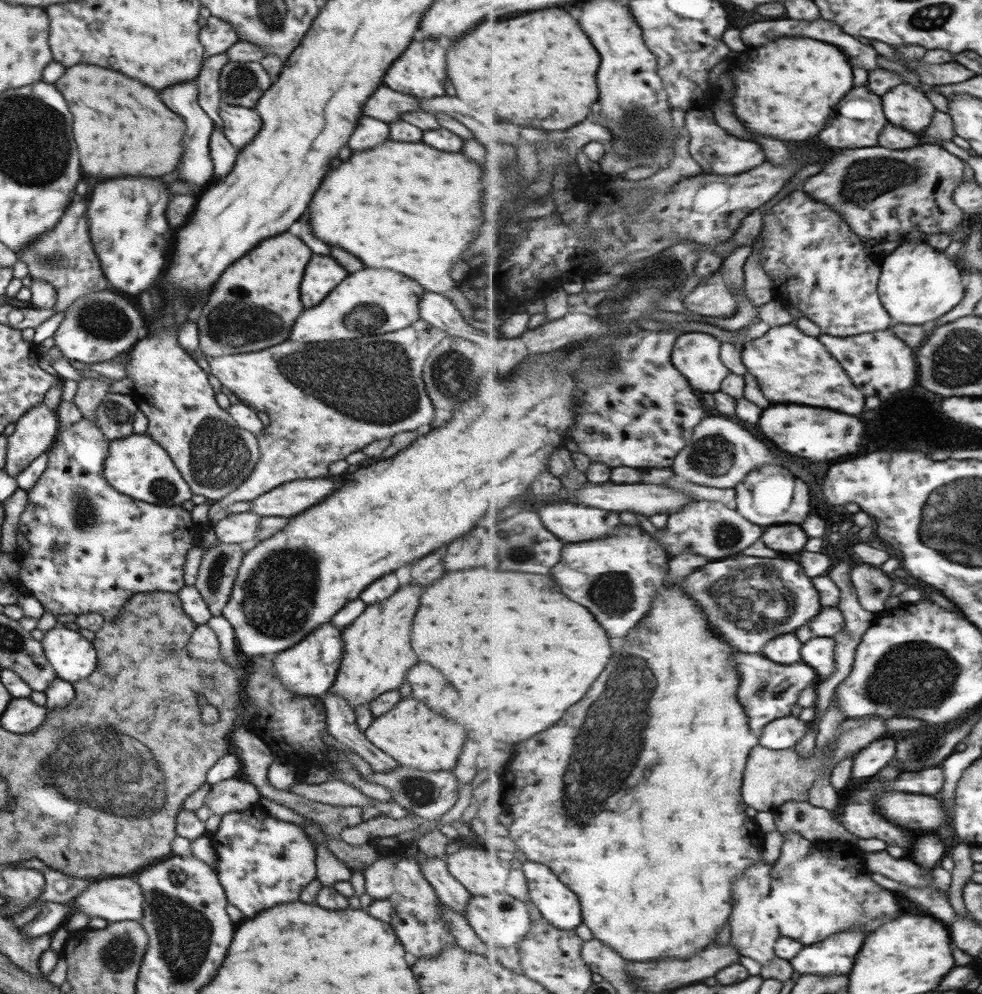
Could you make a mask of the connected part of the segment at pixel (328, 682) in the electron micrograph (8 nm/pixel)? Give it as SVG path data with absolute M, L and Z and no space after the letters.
M327 622L327 626L315 628L311 634L307 634L307 638L303 638L295 646L279 652L272 661L276 677L291 693L299 696L322 697L335 680L341 654L343 654L341 632Z

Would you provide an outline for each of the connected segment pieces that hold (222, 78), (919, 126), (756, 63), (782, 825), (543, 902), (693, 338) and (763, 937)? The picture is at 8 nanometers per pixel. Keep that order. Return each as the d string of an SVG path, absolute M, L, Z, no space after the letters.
M227 61L218 76L218 89L222 104L242 106L253 109L256 100L269 88L269 76L259 62L229 62Z
M900 84L882 96L889 123L905 127L911 132L923 134L937 112L925 93L911 84Z
M777 38L767 46L749 48L745 70L733 70L733 76L737 86L737 96L733 98L733 104L739 120L757 134L767 134L787 142L803 142L817 136L819 130L825 128L829 116L835 114L841 98L855 86L849 56L829 42L819 42L811 38Z
M789 801L779 809L773 810L774 819L779 832L797 832L814 843L826 843L829 840L860 839L843 827L840 818L834 818L833 813L807 801Z
M522 860L518 865L528 880L529 900L535 904L543 919L561 930L576 930L584 923L579 896L551 867L529 860Z
M689 331L678 335L679 342L675 342L672 349L674 365L688 378L691 386L698 393L716 393L722 390L722 382L729 376L729 368L721 362L722 342L715 335L703 332Z
M765 859L753 865L751 870L747 870L747 878L739 878L735 882L734 912L730 916L731 944L735 945L742 956L748 956L760 962L763 966L768 965L775 957L775 944L782 936L776 919L771 916L770 903L771 877L773 864L769 864Z

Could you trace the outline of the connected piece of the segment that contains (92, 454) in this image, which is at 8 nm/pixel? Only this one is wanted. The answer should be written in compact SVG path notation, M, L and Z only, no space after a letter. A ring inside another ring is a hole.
M82 417L81 420L74 422L73 425L66 426L62 431L58 431L54 441L48 448L47 462L45 470L41 473L38 480L35 481L35 486L26 492L27 504L19 516L18 532L23 534L25 540L29 542L30 547L27 551L17 549L15 555L18 558L19 572L13 580L12 587L20 590L24 594L34 596L41 604L43 610L49 611L55 616L60 614L75 614L75 616L85 613L100 614L104 621L114 621L115 617L121 613L122 606L135 593L149 593L153 591L163 591L167 593L175 593L183 586L183 563L186 561L186 552L194 545L197 535L203 535L206 531L206 526L199 526L193 522L190 517L190 512L184 510L180 505L175 506L155 506L148 502L138 501L131 497L125 497L119 494L109 486L105 478L103 478L103 461L108 455L109 441L95 422ZM52 546L59 548L55 551Z

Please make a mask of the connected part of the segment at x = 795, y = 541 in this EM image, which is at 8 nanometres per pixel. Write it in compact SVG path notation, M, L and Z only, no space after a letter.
M771 526L763 534L763 542L783 554L801 552L807 544L809 536L803 532L801 526Z

